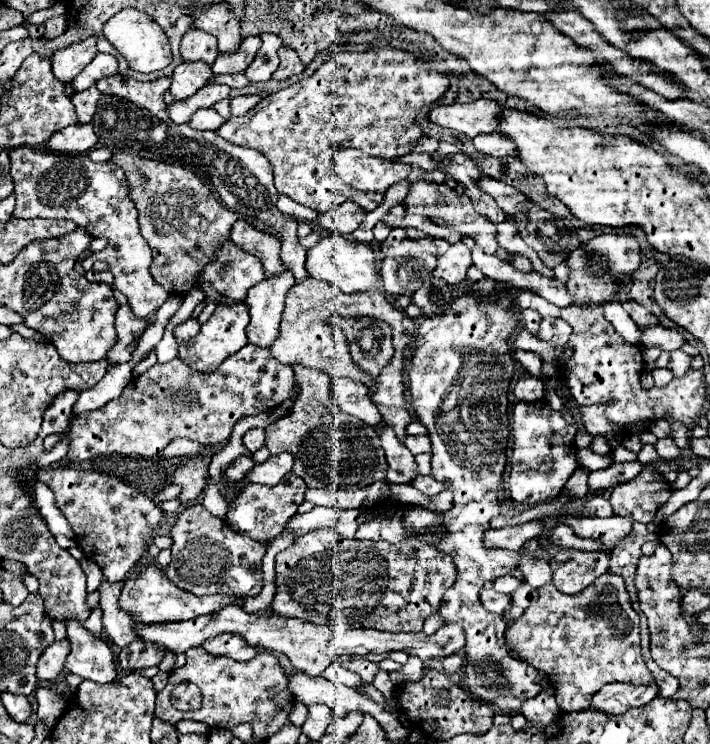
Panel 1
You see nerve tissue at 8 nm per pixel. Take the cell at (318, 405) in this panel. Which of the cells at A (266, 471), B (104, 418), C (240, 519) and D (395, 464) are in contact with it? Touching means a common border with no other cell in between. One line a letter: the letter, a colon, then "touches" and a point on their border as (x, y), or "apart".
A: touches (289, 453)
B: touches (294, 374)
C: touches (300, 478)
D: touches (384, 456)

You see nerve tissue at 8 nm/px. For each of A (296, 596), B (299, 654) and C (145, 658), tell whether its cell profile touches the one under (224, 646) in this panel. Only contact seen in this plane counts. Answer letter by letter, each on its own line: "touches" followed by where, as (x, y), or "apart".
A: apart
B: touches (233, 633)
C: apart

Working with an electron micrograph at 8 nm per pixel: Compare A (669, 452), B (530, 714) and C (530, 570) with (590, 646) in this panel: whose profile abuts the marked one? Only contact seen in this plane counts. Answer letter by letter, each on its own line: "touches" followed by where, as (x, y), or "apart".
A: apart
B: touches (555, 699)
C: touches (543, 584)

